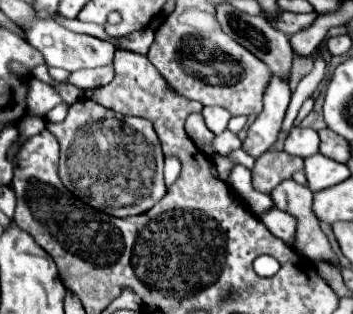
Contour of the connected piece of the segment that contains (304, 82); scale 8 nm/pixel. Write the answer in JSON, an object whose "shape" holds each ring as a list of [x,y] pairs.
{"shape":[[[319,45],[319,47],[315,49],[315,57],[313,57],[315,67],[311,69],[309,75],[305,75],[305,77],[301,79],[299,87],[295,89],[295,93],[293,93],[293,97],[291,97],[287,115],[285,115],[282,123],[282,131],[289,132],[291,130],[293,121],[295,121],[295,117],[297,117],[297,113],[299,113],[303,101],[305,101],[309,95],[313,95],[313,91],[317,89],[317,85],[323,81],[323,77],[325,77],[325,67],[321,67],[321,65],[325,65],[325,63],[321,63],[321,53],[323,53],[323,47]]]}

